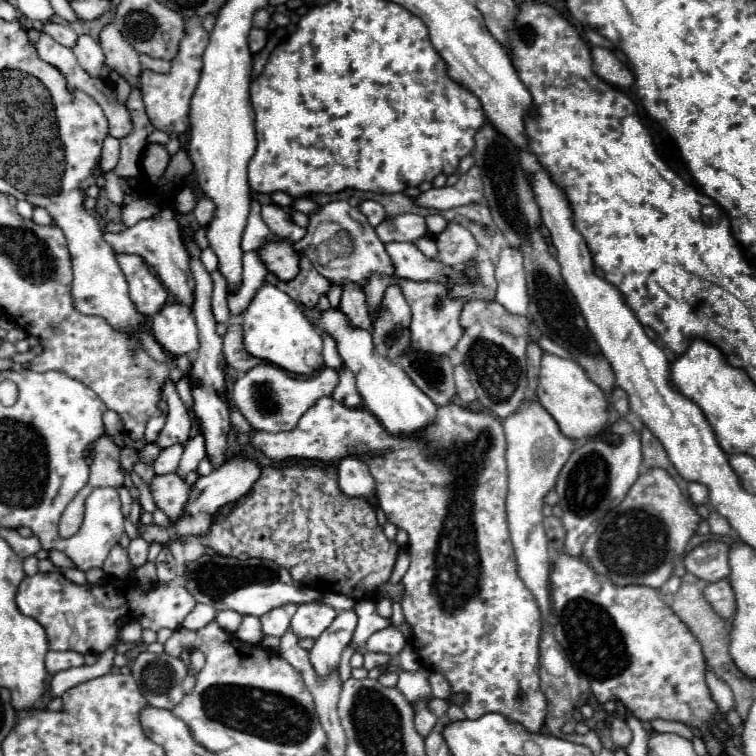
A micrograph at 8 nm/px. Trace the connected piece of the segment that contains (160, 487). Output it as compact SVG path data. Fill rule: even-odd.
M164 474L164 476L154 476L152 480L152 496L156 506L172 520L178 522L184 516L186 502L190 498L192 486L180 478L178 474Z

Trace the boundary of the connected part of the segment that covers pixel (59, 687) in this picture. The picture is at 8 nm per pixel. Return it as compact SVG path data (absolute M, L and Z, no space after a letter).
M108 650L98 656L98 662L94 666L78 666L78 668L68 668L52 676L50 688L54 696L62 696L66 690L74 688L76 684L82 684L86 680L98 678L108 674Z

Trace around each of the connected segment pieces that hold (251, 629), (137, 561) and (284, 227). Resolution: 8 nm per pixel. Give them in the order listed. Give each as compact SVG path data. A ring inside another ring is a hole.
M244 616L242 624L236 630L236 636L252 646L258 646L262 642L262 630L260 630L260 618L258 616Z
M136 536L130 546L128 546L128 556L130 556L130 562L132 566L140 566L146 562L146 554L148 554L148 542L142 538L142 536Z
M266 204L262 206L262 220L268 224L268 228L272 230L274 236L282 238L282 240L290 240L290 242L298 242L306 230L300 228L298 224L292 222L288 210L276 206L276 204Z

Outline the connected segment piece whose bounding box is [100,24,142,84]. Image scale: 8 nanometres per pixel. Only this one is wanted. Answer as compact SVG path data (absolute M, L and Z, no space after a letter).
M108 24L100 32L100 44L102 44L108 66L118 70L122 76L126 76L130 84L138 82L138 76L142 70L138 54L136 50L132 50L132 46L128 46L128 42L124 42L122 34L116 30L114 24Z

